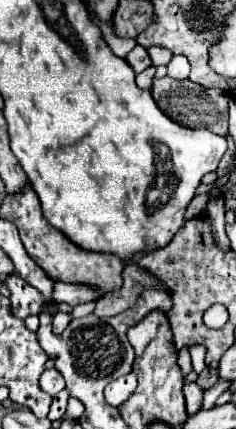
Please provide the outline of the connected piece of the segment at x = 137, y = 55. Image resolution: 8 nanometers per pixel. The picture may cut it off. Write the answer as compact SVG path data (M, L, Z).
M136 45L136 47L126 55L126 61L134 67L134 71L136 71L136 73L140 73L140 71L144 71L146 67L150 67L150 65L152 65L150 55L148 55L146 47L142 47L142 45Z

